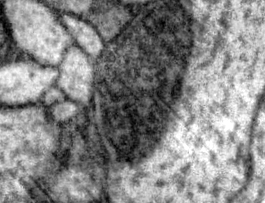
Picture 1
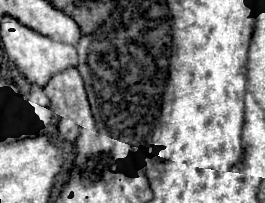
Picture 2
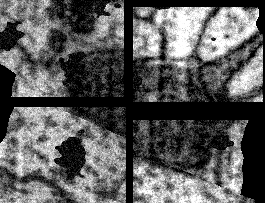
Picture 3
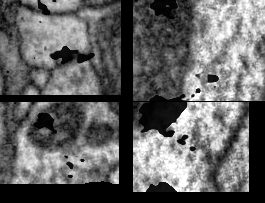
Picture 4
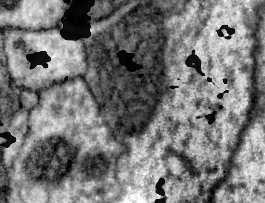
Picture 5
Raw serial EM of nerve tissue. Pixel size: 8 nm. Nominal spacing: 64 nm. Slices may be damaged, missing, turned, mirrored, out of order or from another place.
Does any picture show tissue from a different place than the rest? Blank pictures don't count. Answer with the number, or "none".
none

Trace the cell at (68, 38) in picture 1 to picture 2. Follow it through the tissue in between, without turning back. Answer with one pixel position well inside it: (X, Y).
(38, 57)

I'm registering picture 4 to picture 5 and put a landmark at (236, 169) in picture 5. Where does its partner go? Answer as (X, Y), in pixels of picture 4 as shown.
(237, 153)

